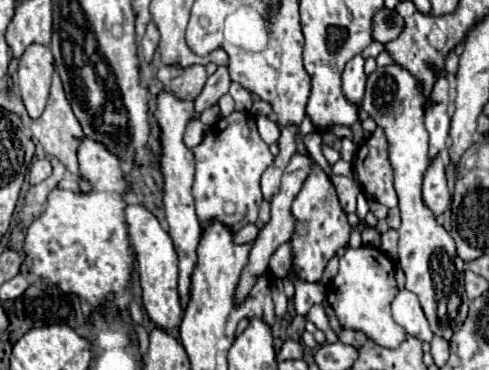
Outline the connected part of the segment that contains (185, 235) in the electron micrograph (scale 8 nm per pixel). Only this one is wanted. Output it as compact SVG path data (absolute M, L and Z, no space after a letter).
M165 91L157 97L157 123L161 127L161 145L163 145L163 159L161 159L161 171L165 177L165 213L169 223L169 235L173 239L175 251L179 255L179 297L181 307L187 309L189 297L191 297L191 275L197 267L197 247L201 241L201 225L195 215L195 203L191 197L191 185L193 185L193 153L183 143L183 131L187 121L193 117L193 101L181 101L173 93Z

